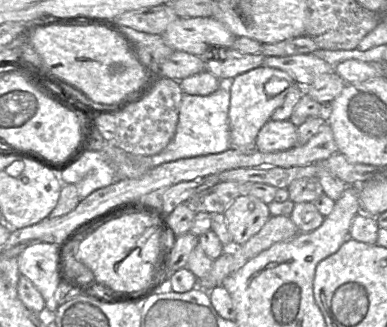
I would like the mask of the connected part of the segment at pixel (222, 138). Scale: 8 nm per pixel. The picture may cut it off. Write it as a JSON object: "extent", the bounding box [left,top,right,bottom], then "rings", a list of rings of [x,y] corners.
{"extent":[133,81,233,172],"rings":[[[221,81],[221,87],[206,96],[183,95],[178,124],[175,135],[170,143],[158,154],[150,156],[133,156],[139,161],[139,166],[146,168],[146,172],[163,163],[215,153],[222,153],[233,148],[229,127],[229,108],[231,94],[230,81]]]}

